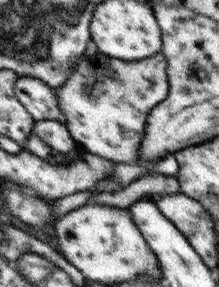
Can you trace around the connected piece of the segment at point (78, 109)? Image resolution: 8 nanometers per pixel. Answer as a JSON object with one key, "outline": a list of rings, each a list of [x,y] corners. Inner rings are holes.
{"outline":[[[103,53],[79,58],[66,83],[55,90],[63,123],[80,149],[115,163],[137,163],[149,115],[169,95],[168,68],[162,53],[135,61],[111,59]]]}

